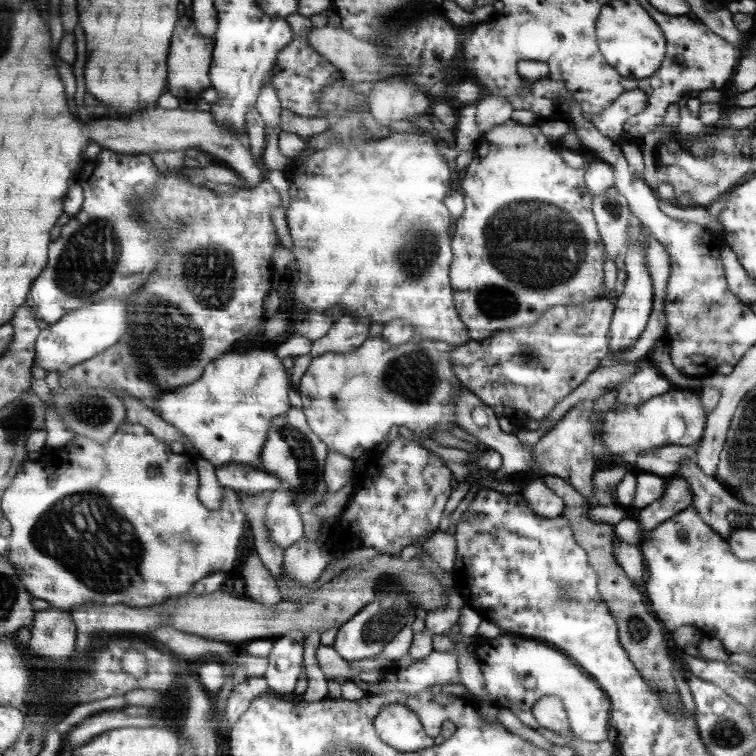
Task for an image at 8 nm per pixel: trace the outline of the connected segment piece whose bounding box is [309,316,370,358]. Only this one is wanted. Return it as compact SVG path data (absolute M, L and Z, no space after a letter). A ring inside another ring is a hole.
M344 316L332 324L326 336L312 341L309 354L312 358L316 358L326 352L352 352L370 338L368 328L370 328L368 320Z

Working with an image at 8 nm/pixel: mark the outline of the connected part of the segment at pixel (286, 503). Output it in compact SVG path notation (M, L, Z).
M285 487L271 492L265 513L265 528L270 532L269 540L282 551L286 551L304 534L303 523L294 505L291 493Z

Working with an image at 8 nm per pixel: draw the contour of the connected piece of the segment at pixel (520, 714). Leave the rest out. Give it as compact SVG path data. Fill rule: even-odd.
M508 634L494 639L480 639L477 646L474 658L484 673L484 691L496 706L510 709L522 724L537 730L548 742L570 746L572 742L568 736L542 727L532 715L532 706L538 702L538 698L558 696L564 702L564 710L574 737L587 743L606 740L613 702L596 684L597 680L592 680L586 672L582 672L566 654L550 646L514 638L514 635Z

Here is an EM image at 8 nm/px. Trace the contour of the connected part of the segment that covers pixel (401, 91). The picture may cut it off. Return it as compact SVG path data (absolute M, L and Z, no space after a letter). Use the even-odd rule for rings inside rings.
M388 80L369 89L368 105L371 115L384 125L390 120L422 116L430 100L400 80Z

